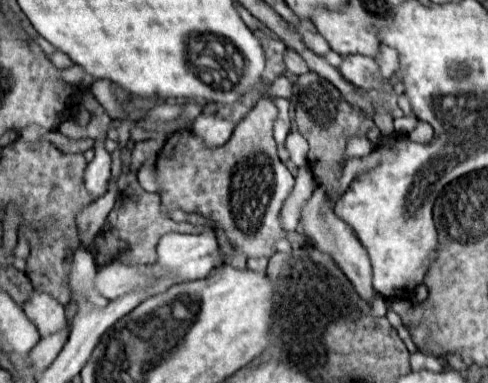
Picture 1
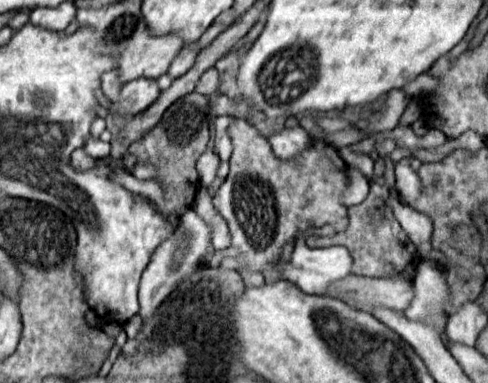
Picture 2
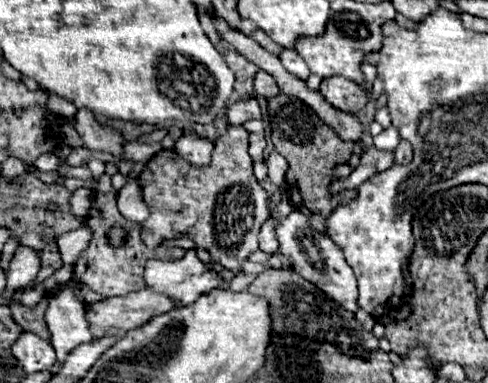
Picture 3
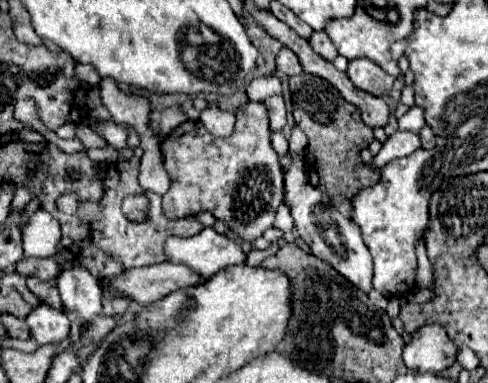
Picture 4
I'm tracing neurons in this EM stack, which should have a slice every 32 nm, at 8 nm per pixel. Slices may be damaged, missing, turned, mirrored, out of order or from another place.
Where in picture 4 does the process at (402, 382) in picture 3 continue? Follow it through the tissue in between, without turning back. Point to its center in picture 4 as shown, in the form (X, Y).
(432, 352)

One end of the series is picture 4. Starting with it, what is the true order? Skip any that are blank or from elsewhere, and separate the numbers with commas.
4, 3, 2, 1

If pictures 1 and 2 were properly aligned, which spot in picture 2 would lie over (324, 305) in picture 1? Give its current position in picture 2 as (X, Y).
(188, 326)

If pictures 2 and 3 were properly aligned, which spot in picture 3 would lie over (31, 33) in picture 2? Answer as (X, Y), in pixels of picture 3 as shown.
(440, 20)

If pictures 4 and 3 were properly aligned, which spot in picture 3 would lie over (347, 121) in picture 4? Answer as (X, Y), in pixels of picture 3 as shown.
(325, 141)

